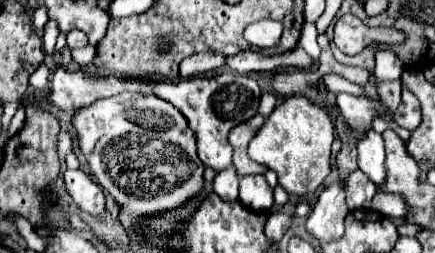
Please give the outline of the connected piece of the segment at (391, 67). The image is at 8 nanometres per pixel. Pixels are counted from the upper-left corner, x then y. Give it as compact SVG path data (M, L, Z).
M378 51L376 53L376 69L374 69L374 77L378 81L382 79L400 79L404 71L404 65L400 63L400 59L392 53L392 51Z

